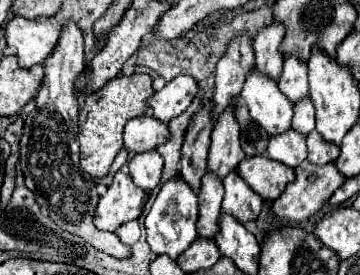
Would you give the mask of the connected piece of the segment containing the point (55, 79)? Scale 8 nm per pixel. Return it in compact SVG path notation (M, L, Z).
M74 21L62 27L60 41L52 51L52 57L44 61L42 87L36 95L36 109L28 113L24 123L24 137L20 141L20 169L24 173L26 187L34 193L42 213L48 215L60 229L82 237L98 251L124 259L130 257L130 247L120 241L116 233L98 231L92 223L92 215L98 203L94 179L80 171L78 163L78 109L80 99L74 93L74 81L84 73L84 37Z

